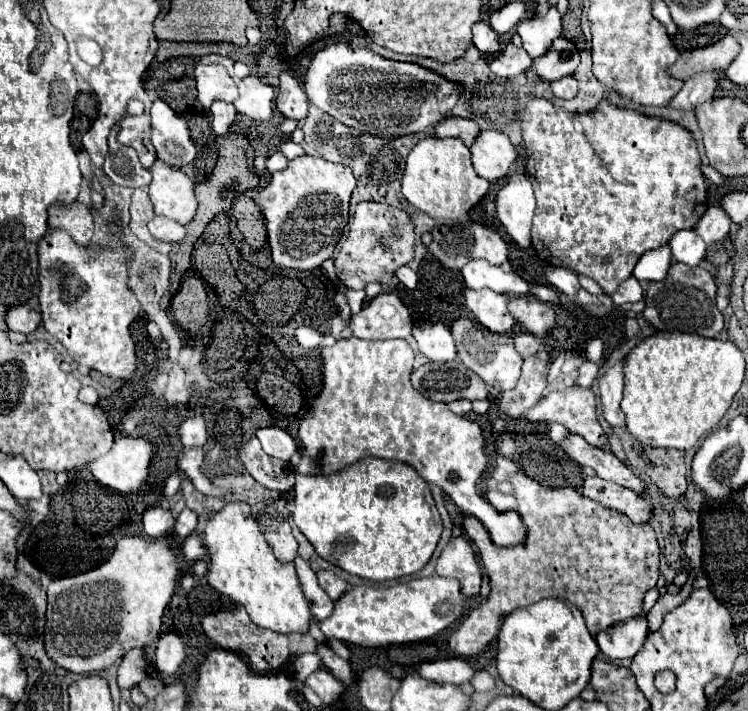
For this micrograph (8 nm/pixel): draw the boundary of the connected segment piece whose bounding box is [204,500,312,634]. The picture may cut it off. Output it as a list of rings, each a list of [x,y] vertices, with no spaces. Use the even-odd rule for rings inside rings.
[[[234,500],[212,514],[208,526],[204,528],[204,546],[210,554],[210,568],[206,576],[208,584],[216,592],[242,604],[254,624],[282,634],[308,632],[312,614],[300,590],[294,564],[290,564],[290,568],[284,568],[276,560],[262,532],[258,530],[258,524],[252,518],[248,502]]]

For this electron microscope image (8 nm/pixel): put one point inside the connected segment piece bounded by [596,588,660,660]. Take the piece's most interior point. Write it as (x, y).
(623, 640)

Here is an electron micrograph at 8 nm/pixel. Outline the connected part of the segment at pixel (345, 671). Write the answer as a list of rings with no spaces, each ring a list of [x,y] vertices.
[[[318,646],[316,654],[318,654],[318,656],[324,660],[324,664],[332,670],[332,674],[334,674],[336,678],[340,678],[344,684],[350,686],[350,684],[354,682],[354,676],[352,676],[352,672],[350,672],[350,664],[344,662],[342,658],[338,658],[338,656],[332,652],[330,646]]]

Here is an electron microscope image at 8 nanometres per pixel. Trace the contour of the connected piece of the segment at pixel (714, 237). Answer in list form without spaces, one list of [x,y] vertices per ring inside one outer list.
[[[708,206],[694,230],[706,244],[712,244],[722,240],[730,232],[730,226],[732,226],[732,220],[730,216],[726,216],[726,212],[722,212],[722,208]]]

